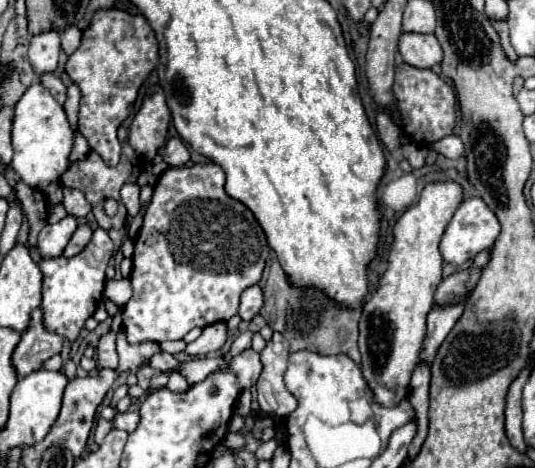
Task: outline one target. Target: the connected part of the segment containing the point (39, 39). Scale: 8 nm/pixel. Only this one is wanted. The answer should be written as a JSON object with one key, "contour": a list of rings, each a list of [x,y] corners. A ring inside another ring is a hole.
{"contour":[[[39,33],[35,37],[31,37],[29,43],[29,61],[31,67],[35,71],[35,75],[43,75],[43,73],[53,73],[57,69],[57,61],[59,61],[59,33]]]}

